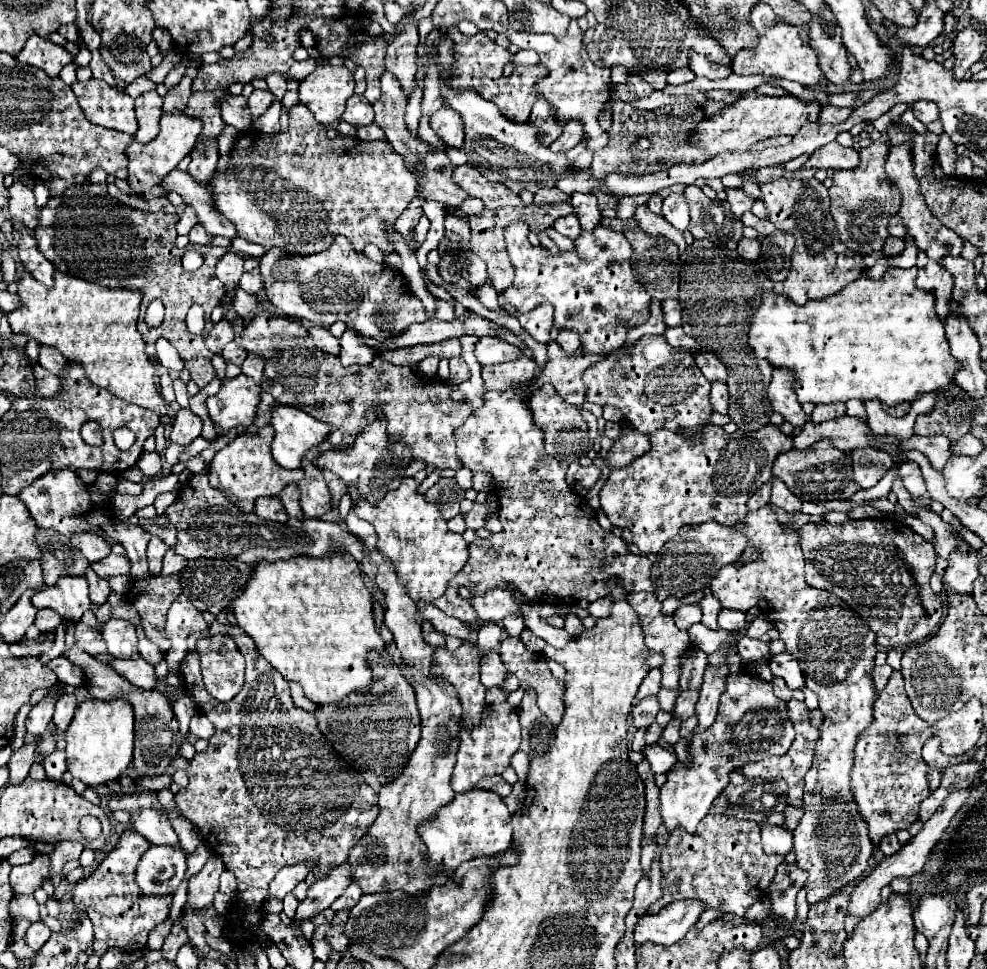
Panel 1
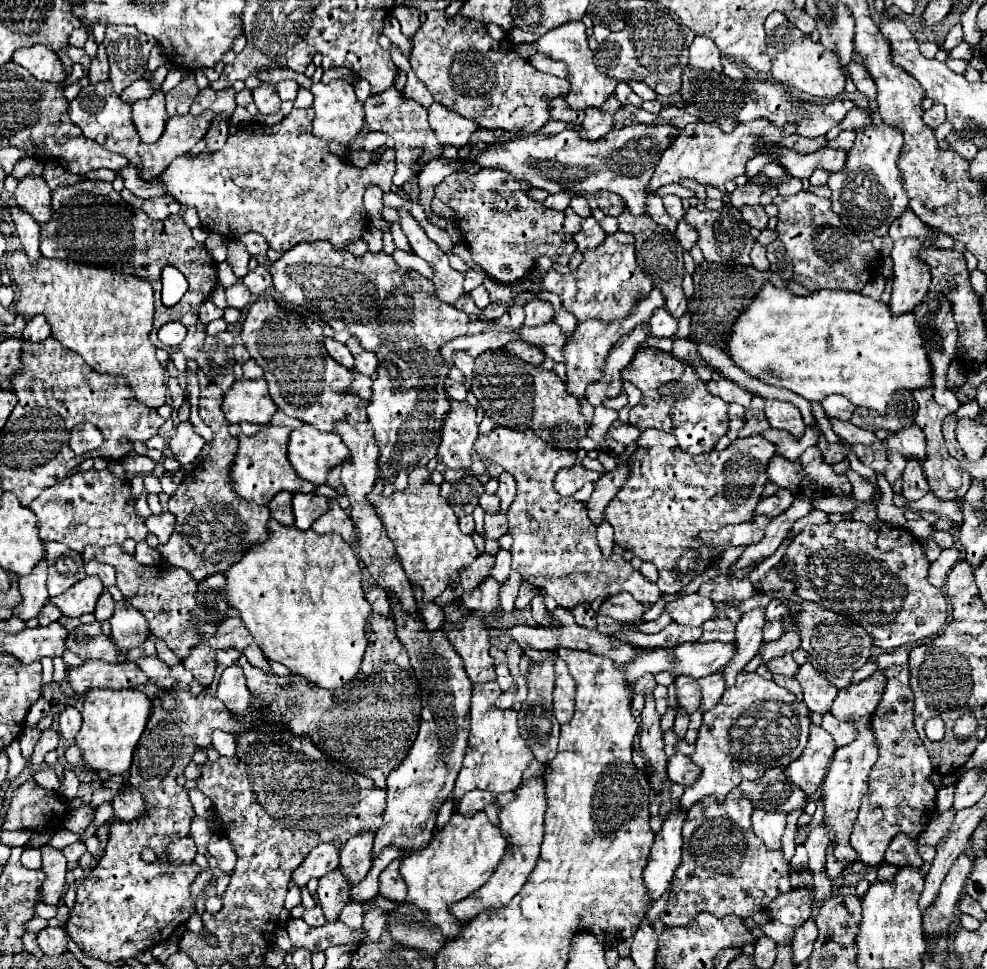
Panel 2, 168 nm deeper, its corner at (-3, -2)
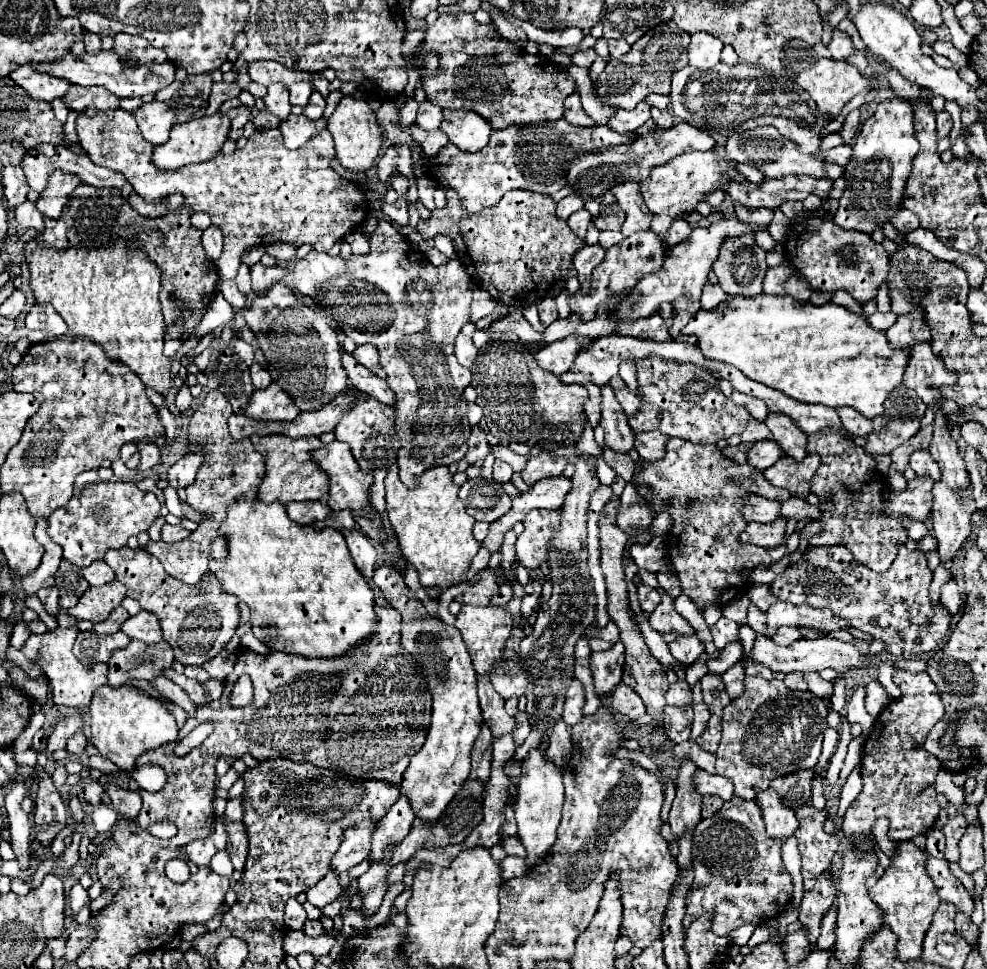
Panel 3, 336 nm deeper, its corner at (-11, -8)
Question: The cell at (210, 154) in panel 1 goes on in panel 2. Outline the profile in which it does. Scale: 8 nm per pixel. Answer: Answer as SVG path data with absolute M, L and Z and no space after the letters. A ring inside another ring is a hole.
M217 116L211 122L209 132L203 136L203 142L209 152L215 152L217 148L221 148L225 144L227 136L229 136L229 120L225 120L225 116Z

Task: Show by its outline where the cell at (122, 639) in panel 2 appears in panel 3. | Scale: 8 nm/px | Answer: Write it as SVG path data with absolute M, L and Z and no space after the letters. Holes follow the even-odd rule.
M141 610L137 616L131 616L123 626L121 630L129 636L129 638L135 638L135 640L143 640L145 644L157 644L161 642L161 626L159 626L159 620Z

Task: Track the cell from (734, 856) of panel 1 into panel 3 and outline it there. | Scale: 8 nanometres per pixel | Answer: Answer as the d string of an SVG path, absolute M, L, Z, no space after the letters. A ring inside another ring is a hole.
M735 796L731 802L725 802L713 818L699 822L693 844L693 870L695 880L687 894L685 928L701 914L711 912L713 932L717 936L727 936L743 924L765 924L779 916L779 910L791 902L793 882L785 872L781 842L767 836L755 800Z

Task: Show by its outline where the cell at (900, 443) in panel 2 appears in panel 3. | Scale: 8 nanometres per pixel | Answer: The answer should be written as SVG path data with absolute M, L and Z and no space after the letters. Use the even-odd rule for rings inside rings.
M917 450L911 454L911 460L909 460L911 468L915 470L917 476L931 476L935 482L941 478L941 470L939 466L933 462L931 454L927 450Z

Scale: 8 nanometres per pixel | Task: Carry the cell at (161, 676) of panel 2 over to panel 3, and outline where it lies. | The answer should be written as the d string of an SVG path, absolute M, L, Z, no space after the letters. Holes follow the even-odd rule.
M173 668L165 670L165 676L167 676L169 680L173 680L175 684L179 684L179 686L191 696L191 700L193 700L197 706L207 704L207 692L205 692L205 688L203 688L197 680L191 680L191 678L187 678L185 674L177 674Z

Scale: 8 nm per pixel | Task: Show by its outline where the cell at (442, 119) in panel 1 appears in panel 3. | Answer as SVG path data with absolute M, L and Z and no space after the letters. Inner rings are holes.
M445 108L443 112L445 118L441 122L441 130L449 136L449 142L459 146L461 150L477 152L489 142L489 134L493 128L483 116L467 108Z

